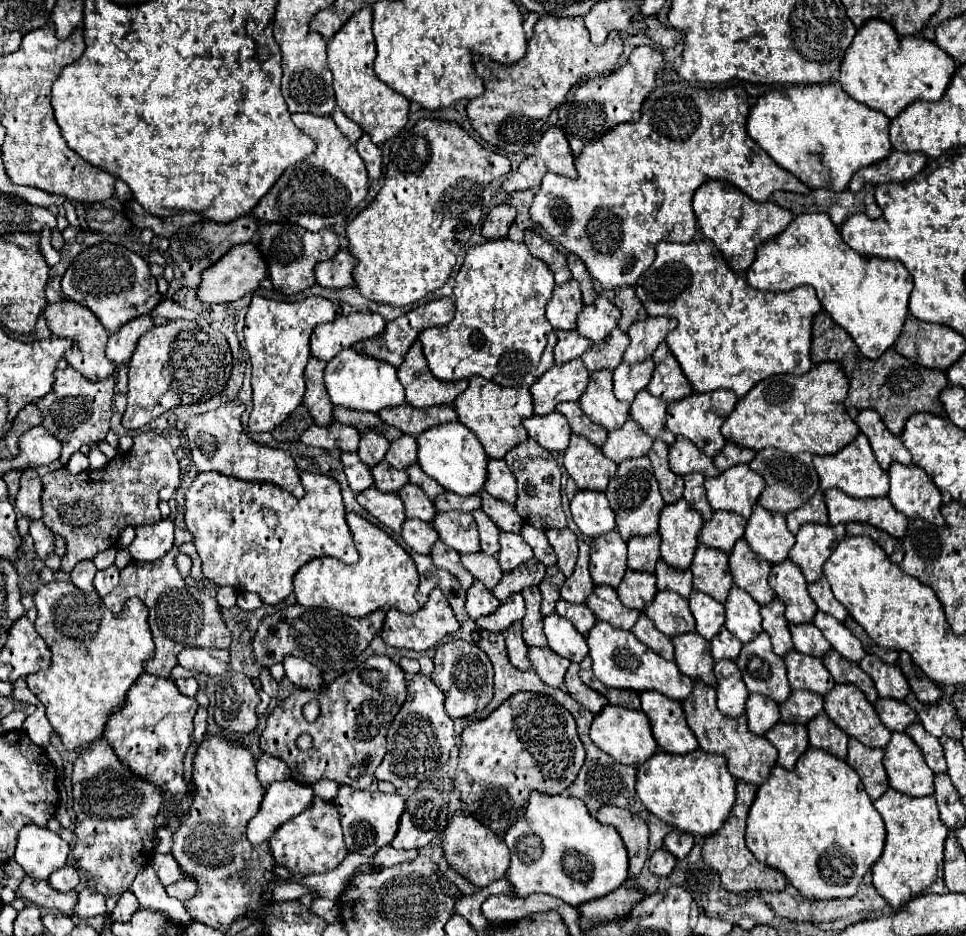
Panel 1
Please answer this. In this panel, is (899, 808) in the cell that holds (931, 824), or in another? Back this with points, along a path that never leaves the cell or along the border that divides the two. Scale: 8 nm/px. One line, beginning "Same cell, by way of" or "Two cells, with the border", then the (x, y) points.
Same cell, by way of (913, 822)

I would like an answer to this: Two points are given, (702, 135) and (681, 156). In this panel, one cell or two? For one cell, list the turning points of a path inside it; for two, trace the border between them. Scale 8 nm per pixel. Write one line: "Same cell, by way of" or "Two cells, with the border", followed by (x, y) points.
Same cell, by way of (691, 142)

